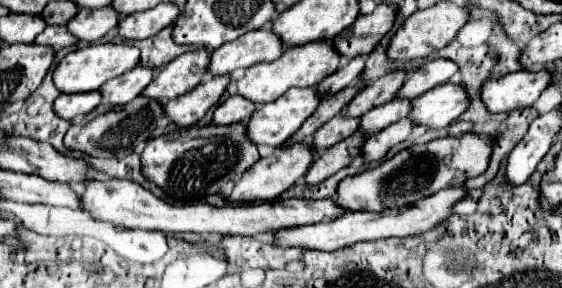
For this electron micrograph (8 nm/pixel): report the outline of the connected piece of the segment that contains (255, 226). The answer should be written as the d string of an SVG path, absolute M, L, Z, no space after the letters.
M87 179L85 191L79 195L81 207L85 213L89 213L95 221L109 221L119 227L141 227L141 229L157 229L157 231L167 231L167 233L225 233L225 235L261 235L269 231L281 231L281 229L291 229L291 227L301 227L301 225L313 225L319 221L333 221L345 213L341 205L337 205L333 199L273 199L267 203L259 205L225 205L225 207L211 207L211 205L191 205L191 207L171 207L157 199L151 191L143 189L141 185L127 181L127 179Z

